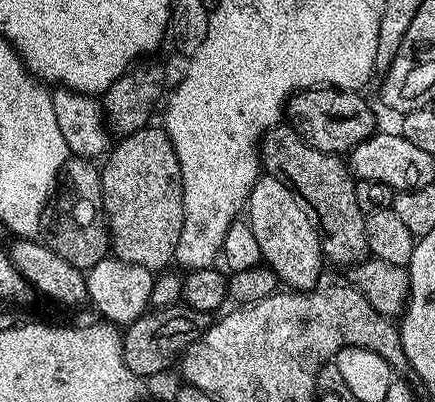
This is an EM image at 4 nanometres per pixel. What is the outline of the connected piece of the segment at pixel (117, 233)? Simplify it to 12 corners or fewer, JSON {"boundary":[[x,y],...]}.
{"boundary":[[156,124],[100,167],[112,257],[154,272],[185,223],[175,148]]}

